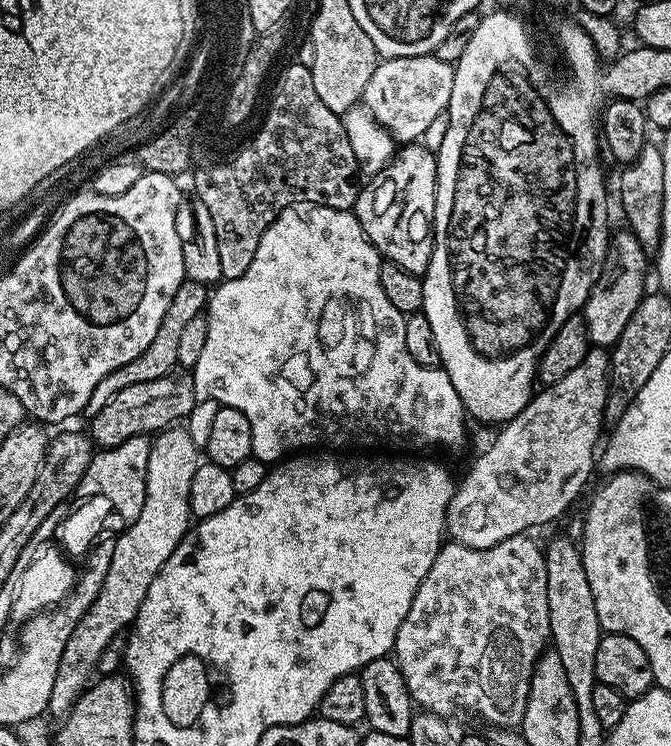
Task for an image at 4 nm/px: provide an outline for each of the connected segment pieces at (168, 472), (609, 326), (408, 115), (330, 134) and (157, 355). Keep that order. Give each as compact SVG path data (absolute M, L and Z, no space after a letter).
M169 426L159 433L152 440L152 450L150 452L150 466L146 470L146 502L142 506L142 514L132 524L127 525L116 536L114 546L114 558L110 558L110 574L106 574L106 582L102 584L102 590L98 598L88 612L81 618L77 629L70 636L66 644L66 650L62 653L61 665L58 666L58 674L54 680L54 686L49 696L47 711L53 713L57 718L63 718L72 710L72 705L76 703L80 693L88 687L93 679L92 671L95 673L100 666L100 659L110 646L114 637L121 635L135 621L138 610L150 590L150 582L162 570L166 558L174 554L174 550L184 540L184 536L190 530L190 523L193 519L192 507L188 499L190 498L190 478L194 478L194 470L202 463L201 449L190 438L190 434L183 427Z
M627 230L613 231L604 269L582 309L584 322L588 326L588 339L595 347L608 350L618 342L622 330L626 330L626 322L630 322L630 314L638 310L640 301L646 295L644 279L647 276L650 276L650 260L638 238Z
M434 54L394 58L389 56L377 63L370 82L366 82L363 107L374 114L377 122L401 145L419 141L438 114L447 112L450 94L454 91L453 65L442 62Z
M307 63L288 64L284 69L279 69L274 85L277 88L275 107L259 140L237 161L201 167L201 172L196 176L195 199L206 206L206 210L210 210L210 218L214 218L214 238L224 280L242 278L242 274L246 274L250 262L254 262L254 250L258 250L262 234L266 234L266 230L276 221L278 214L286 210L286 206L321 204L334 210L352 210L360 193L361 185L356 184L356 155L350 146L350 138L346 138L344 121L338 113L322 103L322 98L318 98L318 93L314 91L311 67Z
M185 279L184 284L178 286L178 294L174 294L174 302L170 302L170 310L166 310L166 318L162 318L162 326L158 326L158 334L154 334L154 342L150 342L150 346L146 346L146 350L142 350L142 354L138 354L134 362L126 362L126 366L106 374L106 378L102 378L98 386L94 386L94 394L90 394L90 402L86 402L83 415L88 418L97 416L102 406L106 406L114 398L114 394L139 384L151 386L155 380L170 375L172 368L175 369L178 365L178 345L182 333L186 331L186 326L190 326L190 322L194 322L196 316L205 311L209 295L209 289L205 285Z

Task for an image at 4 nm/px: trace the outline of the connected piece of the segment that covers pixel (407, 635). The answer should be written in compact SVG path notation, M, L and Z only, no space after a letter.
M511 536L489 548L445 543L438 558L434 558L434 566L422 578L396 635L394 659L400 665L413 705L421 704L425 713L448 718L455 708L465 708L496 724L492 726L497 729L519 729L526 714L536 663L544 655L552 635L544 553L541 545L536 545L530 537Z

